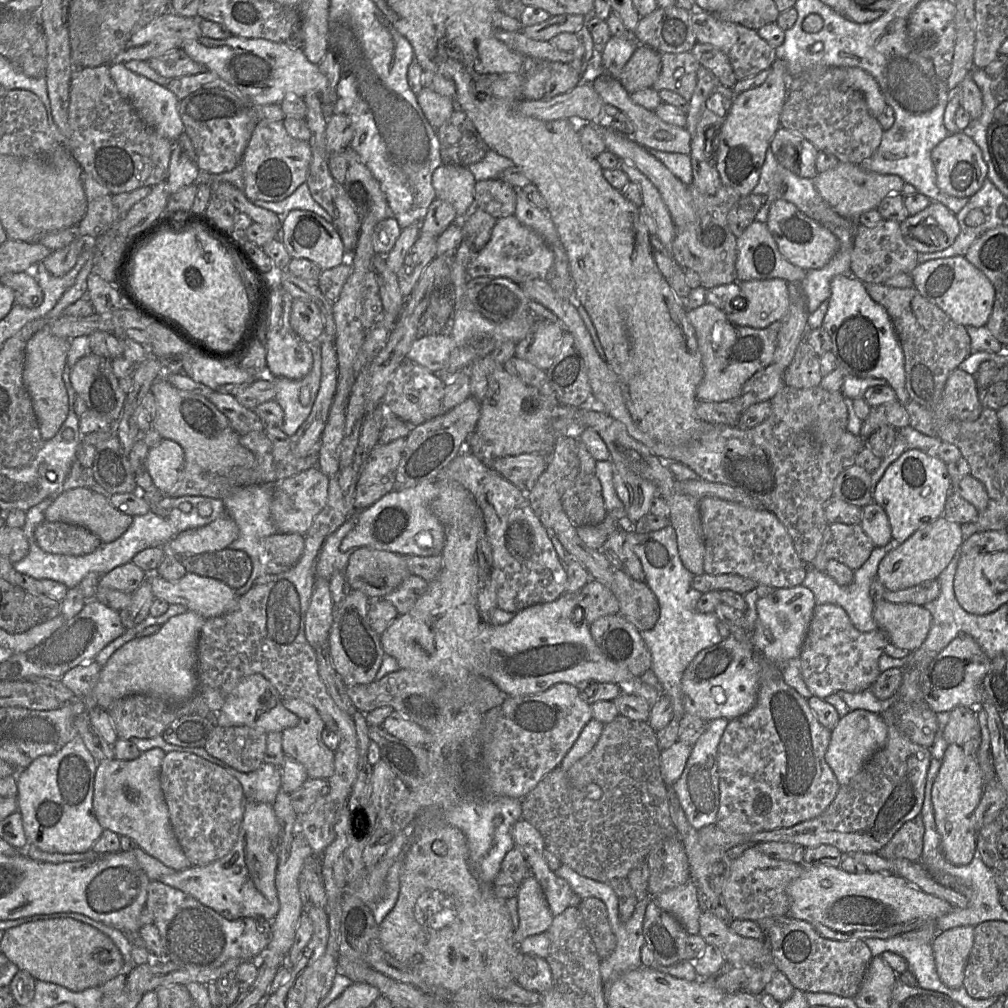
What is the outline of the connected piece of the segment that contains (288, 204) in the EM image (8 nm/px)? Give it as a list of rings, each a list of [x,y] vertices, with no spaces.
[[[307,182],[302,183],[289,197],[282,201],[256,200],[252,202],[256,206],[270,210],[277,215],[288,213],[292,210],[308,210],[332,224],[332,218],[329,213],[311,196]]]

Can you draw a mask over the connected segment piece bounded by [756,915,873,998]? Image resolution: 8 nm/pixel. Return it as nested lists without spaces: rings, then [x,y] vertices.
[[[788,915],[763,918],[756,923],[767,938],[778,972],[788,978],[795,990],[845,998],[856,996],[873,959],[863,940],[829,940],[820,936],[808,922]]]

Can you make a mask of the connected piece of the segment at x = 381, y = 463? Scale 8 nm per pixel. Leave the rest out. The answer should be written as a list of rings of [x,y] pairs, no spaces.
[[[398,438],[374,447],[360,472],[354,502],[356,512],[368,508],[393,490],[405,443],[406,438]]]

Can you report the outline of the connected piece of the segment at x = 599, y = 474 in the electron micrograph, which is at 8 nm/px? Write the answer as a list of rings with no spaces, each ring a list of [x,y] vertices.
[[[598,461],[595,475],[602,488],[604,507],[607,513],[620,519],[620,528],[625,531],[631,550],[639,558],[645,573],[645,583],[658,599],[660,615],[655,626],[640,635],[648,648],[654,672],[663,687],[663,692],[672,702],[673,717],[681,719],[686,713],[682,690],[682,676],[686,668],[702,650],[723,641],[719,631],[719,619],[715,613],[700,613],[696,606],[702,593],[693,589],[694,575],[683,565],[677,547],[677,536],[672,526],[646,534],[637,533],[634,525],[625,516],[625,507],[613,486],[613,465],[611,461]]]

